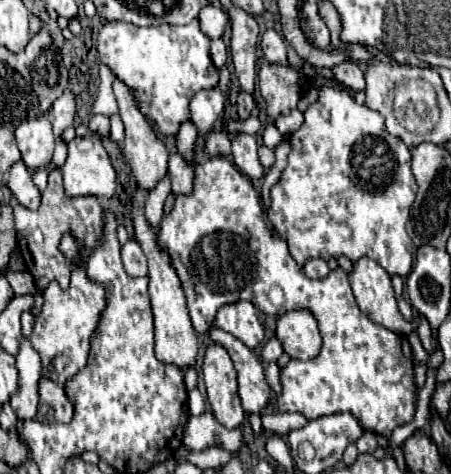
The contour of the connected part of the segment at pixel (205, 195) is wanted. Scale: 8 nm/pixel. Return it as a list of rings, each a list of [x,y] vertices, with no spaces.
[[[214,156],[206,162],[196,164],[194,190],[190,194],[176,196],[172,210],[162,216],[158,246],[162,246],[166,254],[170,254],[170,262],[182,282],[182,288],[194,290],[194,298],[190,298],[186,304],[194,330],[198,334],[210,332],[216,310],[220,306],[234,304],[238,300],[258,304],[258,310],[272,316],[282,316],[292,308],[308,308],[316,316],[324,340],[322,350],[306,364],[294,364],[294,360],[290,360],[284,368],[280,368],[282,392],[276,400],[278,412],[298,412],[308,420],[336,412],[352,412],[360,420],[364,430],[382,434],[386,438],[392,436],[394,428],[404,426],[414,418],[418,390],[414,384],[414,362],[408,338],[370,322],[360,312],[348,282],[348,274],[342,268],[330,272],[324,280],[306,278],[306,274],[302,274],[302,268],[288,252],[286,242],[272,234],[272,230],[268,228],[262,214],[260,196],[256,194],[252,182],[224,156]]]

